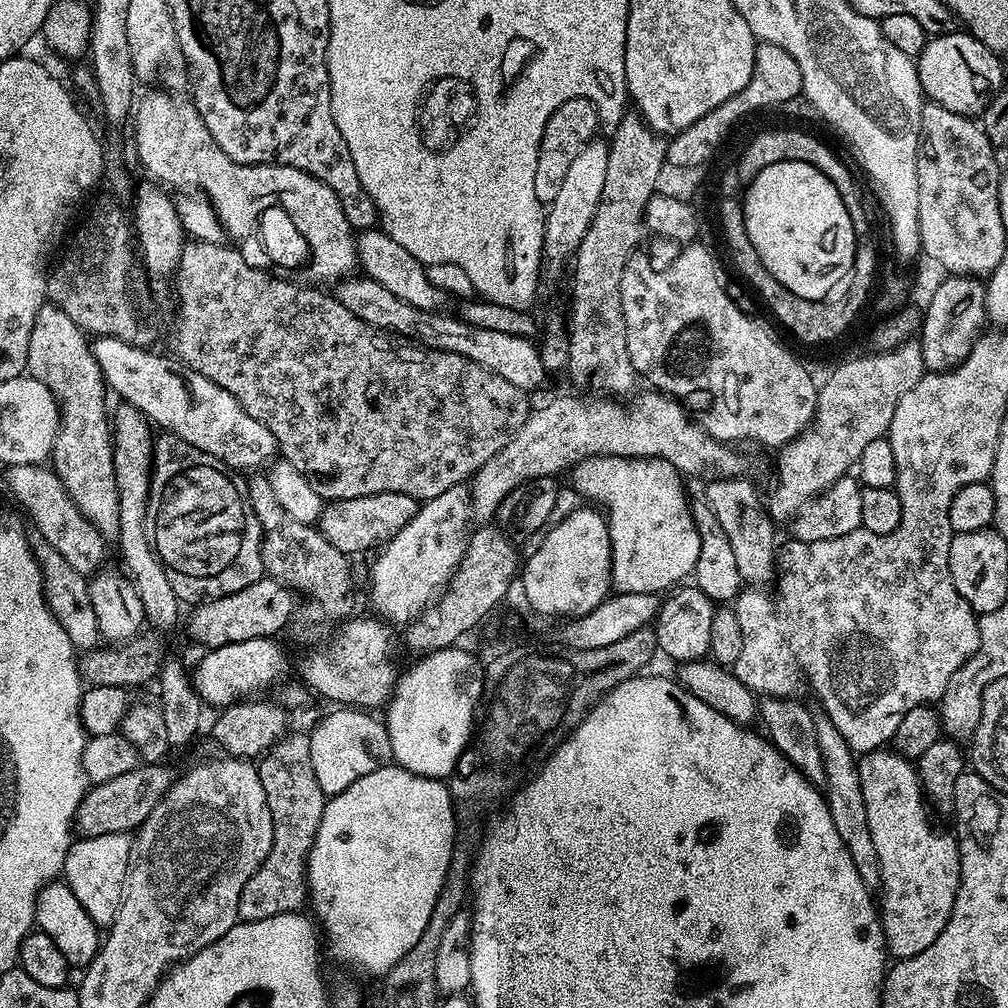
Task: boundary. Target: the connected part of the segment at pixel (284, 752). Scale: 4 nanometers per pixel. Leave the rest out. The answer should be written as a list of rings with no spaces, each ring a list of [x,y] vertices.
[[[305,733],[285,735],[277,741],[259,761],[262,790],[266,790],[266,802],[270,806],[270,818],[274,826],[274,838],[270,854],[258,866],[258,870],[246,882],[242,898],[238,898],[240,920],[251,922],[262,918],[274,918],[274,914],[298,912],[309,899],[308,855],[316,841],[318,826],[326,797],[314,774],[314,762],[310,762],[310,742]]]

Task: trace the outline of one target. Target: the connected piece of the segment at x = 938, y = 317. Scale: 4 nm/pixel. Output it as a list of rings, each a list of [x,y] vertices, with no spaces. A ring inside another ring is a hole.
[[[949,275],[944,279],[948,280],[933,290],[918,329],[918,343],[928,372],[951,372],[957,368],[972,353],[982,335],[980,327],[986,324],[985,285],[975,276]]]

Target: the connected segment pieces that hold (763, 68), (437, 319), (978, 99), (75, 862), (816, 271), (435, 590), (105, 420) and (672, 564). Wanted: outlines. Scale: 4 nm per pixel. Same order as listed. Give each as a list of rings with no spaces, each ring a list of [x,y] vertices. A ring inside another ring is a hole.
[[[757,43],[752,81],[741,92],[734,94],[734,98],[730,98],[726,102],[722,102],[722,106],[710,110],[710,114],[706,114],[706,118],[700,118],[685,132],[671,137],[668,140],[667,163],[699,169],[723,146],[724,139],[731,134],[732,127],[743,116],[748,116],[751,112],[760,112],[763,108],[776,108],[779,104],[794,99],[795,96],[799,97],[803,91],[802,70],[798,70],[798,62],[794,62],[794,58],[790,58],[790,54],[786,54],[786,50],[782,50],[782,46]]]
[[[363,274],[345,279],[337,283],[335,288],[334,295],[342,302],[342,306],[358,314],[358,318],[362,318],[362,322],[370,326],[400,338],[407,338],[429,350],[462,354],[467,360],[486,366],[486,370],[506,378],[508,382],[514,382],[514,386],[525,390],[533,390],[532,388],[538,387],[546,378],[540,348],[535,343],[532,345],[533,341],[527,336],[506,334],[502,330],[482,330],[478,326],[470,326],[460,319],[459,315],[440,316],[444,314],[410,306],[410,302],[396,298],[390,290],[386,290],[386,286]],[[356,278],[357,280],[352,280]]]
[[[957,30],[945,36],[934,36],[920,51],[916,73],[925,97],[931,103],[946,106],[954,114],[979,117],[993,98],[1005,87],[1001,57],[992,52],[967,30]]]
[[[127,832],[85,836],[85,840],[73,839],[66,854],[62,880],[70,886],[70,890],[74,890],[74,898],[82,902],[82,910],[90,914],[97,928],[107,930],[112,927],[124,900],[130,865],[134,859],[134,840]]]
[[[774,162],[774,166],[760,169],[760,173],[751,177],[749,186],[742,196],[742,207],[746,218],[746,234],[750,234],[750,242],[754,242],[754,250],[758,250],[758,258],[762,266],[790,294],[798,294],[798,298],[823,301],[840,284],[840,279],[853,271],[856,263],[856,231],[854,222],[846,210],[846,202],[842,202],[842,194],[814,166],[806,162]]]
[[[467,487],[451,488],[438,498],[423,501],[412,521],[379,549],[380,557],[372,564],[373,613],[392,626],[408,626],[419,620],[440,599],[467,554],[468,523],[473,520]]]
[[[46,302],[38,310],[38,318],[34,318],[34,330],[30,334],[30,350],[28,351],[28,366],[27,371],[30,376],[42,382],[46,387],[51,390],[56,397],[59,404],[60,422],[57,430],[56,441],[53,443],[52,452],[50,455],[50,464],[54,469],[56,475],[60,477],[61,482],[64,484],[65,490],[68,492],[69,497],[77,504],[78,510],[85,515],[85,517],[95,525],[97,530],[105,538],[116,538],[120,535],[120,490],[116,485],[116,467],[114,466],[114,458],[112,457],[112,430],[110,427],[110,404],[108,408],[108,400],[104,397],[106,393],[106,383],[102,370],[98,366],[98,362],[92,353],[92,345],[89,337],[86,335],[84,329],[78,327],[70,318],[70,314],[66,314],[57,304]]]
[[[599,455],[581,460],[571,469],[570,475],[572,488],[581,497],[586,496],[590,502],[598,500],[608,507],[606,519],[612,538],[612,588],[617,593],[664,594],[693,575],[699,560],[699,532],[689,508],[685,477],[675,466],[659,458]]]

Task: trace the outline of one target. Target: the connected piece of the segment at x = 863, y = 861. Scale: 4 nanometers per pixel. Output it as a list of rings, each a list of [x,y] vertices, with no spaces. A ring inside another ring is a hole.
[[[827,718],[817,719],[816,724],[822,766],[826,772],[826,799],[830,818],[834,818],[834,826],[846,845],[846,850],[850,850],[850,859],[858,869],[858,878],[862,878],[862,882],[870,890],[879,889],[882,866],[878,858],[878,849],[874,846],[874,837],[870,835],[870,822],[866,819],[866,802],[862,798],[857,753],[852,751],[846,738],[838,734],[836,727]]]

